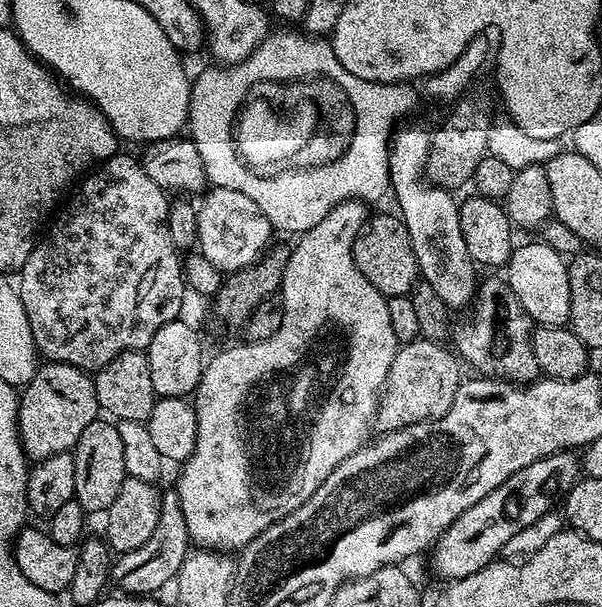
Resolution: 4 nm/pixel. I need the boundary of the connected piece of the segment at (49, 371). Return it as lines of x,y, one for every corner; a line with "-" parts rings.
44,362
19,397
19,440
28,460
38,461
71,451
77,437
101,412
94,378
88,372
64,363

